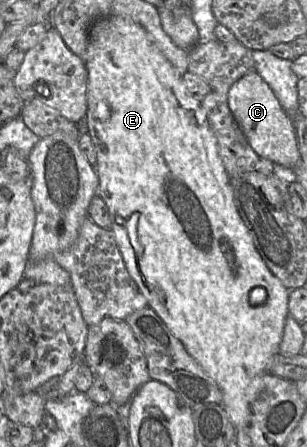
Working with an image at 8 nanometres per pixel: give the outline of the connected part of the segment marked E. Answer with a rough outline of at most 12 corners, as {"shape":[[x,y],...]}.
{"shape":[[141,25],[89,30],[98,194],[236,429],[288,290],[200,101]]}

